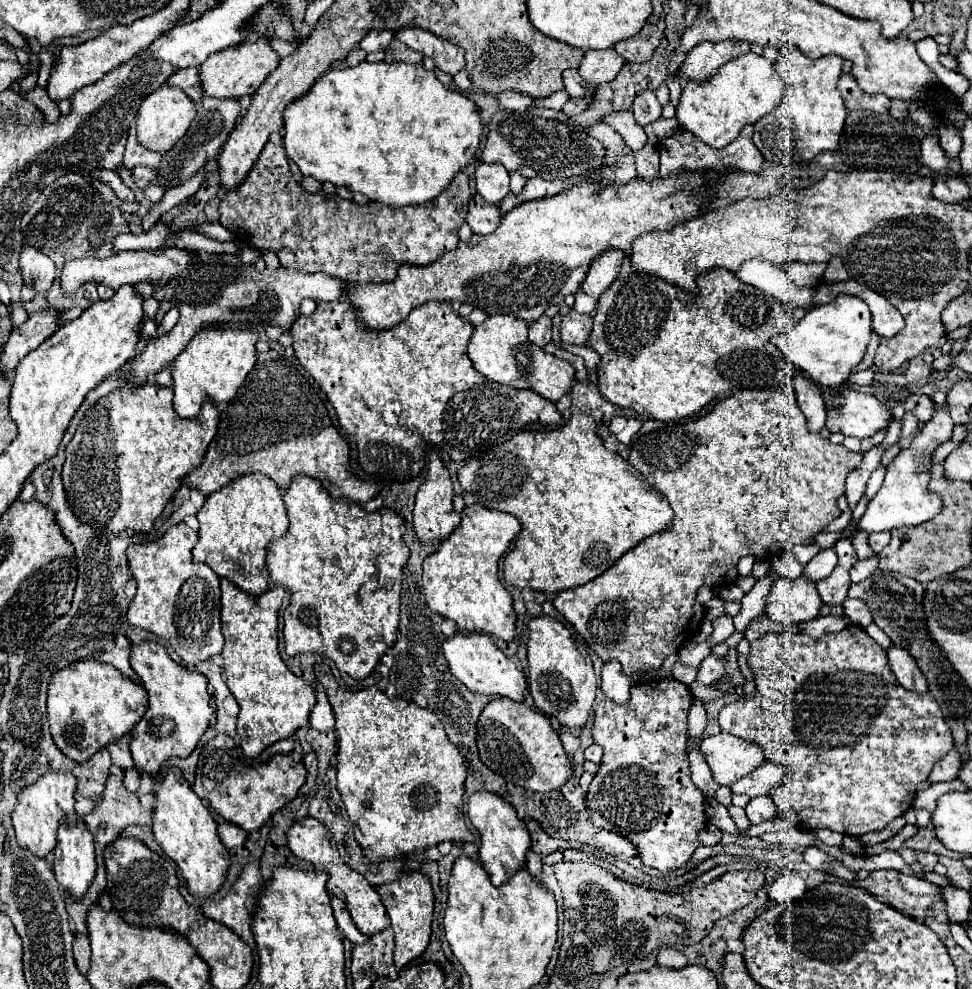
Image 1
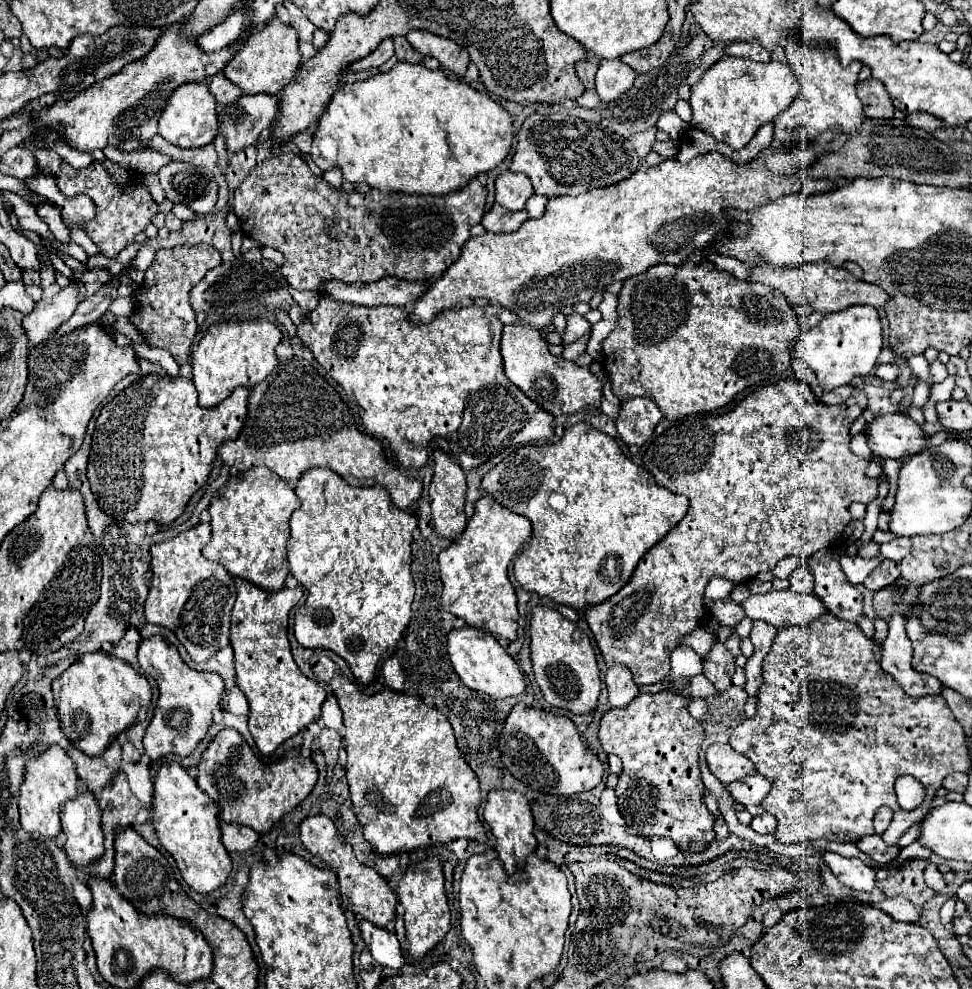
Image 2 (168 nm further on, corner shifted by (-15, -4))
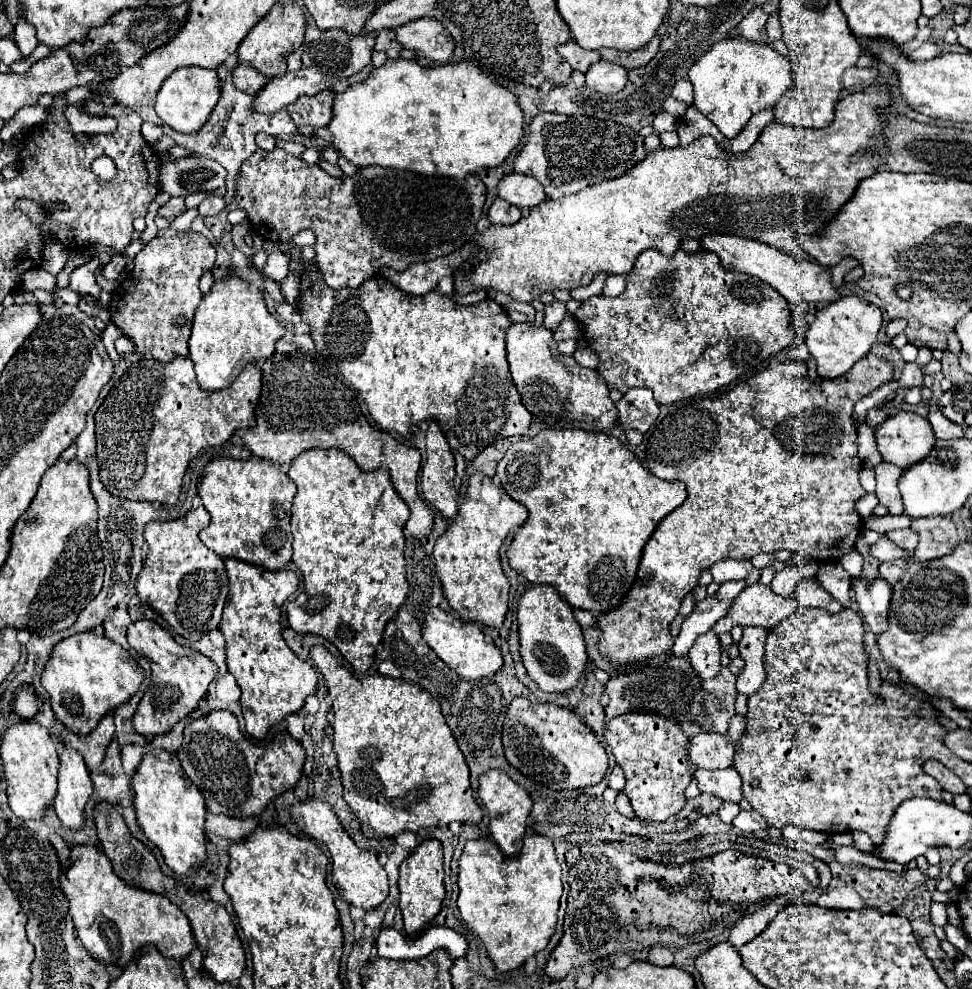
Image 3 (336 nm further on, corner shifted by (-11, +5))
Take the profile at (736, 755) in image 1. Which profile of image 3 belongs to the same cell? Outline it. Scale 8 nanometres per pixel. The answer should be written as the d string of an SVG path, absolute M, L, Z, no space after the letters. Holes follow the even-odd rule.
M697 734L689 740L689 760L699 768L729 768L733 766L733 744L723 734Z

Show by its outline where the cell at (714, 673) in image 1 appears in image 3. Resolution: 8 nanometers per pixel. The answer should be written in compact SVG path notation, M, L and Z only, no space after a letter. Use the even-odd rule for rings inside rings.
M713 632L701 634L689 650L689 662L701 680L715 678L721 670L721 644Z

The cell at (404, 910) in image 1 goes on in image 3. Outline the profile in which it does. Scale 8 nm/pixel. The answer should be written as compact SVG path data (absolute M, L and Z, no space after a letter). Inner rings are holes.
M425 840L421 842L411 856L407 856L399 868L399 908L405 922L407 934L421 934L433 918L441 910L441 902L445 898L443 888L443 846L439 840Z

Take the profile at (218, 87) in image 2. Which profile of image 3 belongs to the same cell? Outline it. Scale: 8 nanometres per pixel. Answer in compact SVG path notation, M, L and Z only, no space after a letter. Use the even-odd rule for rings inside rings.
M239 64L237 68L231 70L231 78L233 78L233 84L235 84L241 92L251 94L251 96L267 82L267 78L265 78L263 74L255 72L253 68L243 66L243 64Z

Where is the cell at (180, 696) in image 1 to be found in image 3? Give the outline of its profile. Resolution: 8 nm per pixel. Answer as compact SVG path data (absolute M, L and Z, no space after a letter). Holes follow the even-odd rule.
M151 620L133 622L127 630L127 640L129 646L145 656L151 664L151 684L133 716L133 726L145 738L167 734L177 722L187 718L207 696L209 684L217 678L217 666L203 654L179 646L165 628Z

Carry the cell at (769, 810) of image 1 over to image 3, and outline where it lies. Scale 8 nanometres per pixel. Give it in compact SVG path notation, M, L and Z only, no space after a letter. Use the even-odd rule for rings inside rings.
M741 810L739 816L733 820L733 826L743 832L757 832L767 828L767 820L757 810L747 810L747 812Z

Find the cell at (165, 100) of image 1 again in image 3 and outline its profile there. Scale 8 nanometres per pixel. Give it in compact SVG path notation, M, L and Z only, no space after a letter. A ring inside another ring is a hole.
M187 66L187 68L175 70L163 82L163 88L157 94L155 112L163 120L163 124L171 126L173 130L177 130L181 134L195 134L205 126L205 122L211 116L217 100L219 100L217 72L215 70L205 70L201 66Z

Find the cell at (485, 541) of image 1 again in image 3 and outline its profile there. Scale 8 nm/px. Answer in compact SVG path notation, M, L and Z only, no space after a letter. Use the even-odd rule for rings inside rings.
M483 474L471 476L455 520L433 548L435 568L443 586L443 594L459 618L491 628L503 626L505 614L509 610L507 602L511 586L501 568L499 548L503 546L505 538L527 520L527 516L527 508L511 500L501 486L493 484L491 478Z

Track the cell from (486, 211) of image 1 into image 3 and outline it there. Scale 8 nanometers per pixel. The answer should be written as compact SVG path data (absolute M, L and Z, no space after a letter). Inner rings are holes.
M497 198L489 212L487 212L487 218L491 224L515 224L519 218L521 218L521 210L515 208L513 204L507 204L505 200Z

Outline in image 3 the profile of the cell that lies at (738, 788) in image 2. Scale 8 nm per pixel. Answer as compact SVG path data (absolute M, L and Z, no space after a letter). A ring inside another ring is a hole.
M697 768L693 776L703 792L715 794L731 802L739 802L743 798L743 780L735 768L725 768L725 770Z

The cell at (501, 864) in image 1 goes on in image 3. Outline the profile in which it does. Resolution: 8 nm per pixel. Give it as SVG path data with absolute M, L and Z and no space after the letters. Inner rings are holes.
M491 770L485 772L483 776L479 776L479 796L489 812L489 830L491 836L495 838L497 846L501 848L501 852L509 858L517 856L521 846L523 846L523 836L525 836L525 826L527 826L527 816L531 812L531 798L527 794L527 790L519 784L515 784L505 772L499 770Z

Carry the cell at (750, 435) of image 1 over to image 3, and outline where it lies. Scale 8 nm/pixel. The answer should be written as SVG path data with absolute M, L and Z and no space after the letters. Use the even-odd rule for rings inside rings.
M867 354L863 360L859 360L859 364L855 364L849 372L845 372L839 378L833 380L823 380L821 384L809 384L809 374L807 374L807 364L805 362L775 362L771 366L767 366L763 370L763 374L749 378L747 382L741 382L739 386L735 386L733 390L729 390L723 398L687 398L681 402L675 402L671 406L671 412L661 418L655 428L651 430L651 436L647 440L647 468L651 470L651 474L655 474L657 478L663 480L671 480L671 482L683 482L687 486L687 500L683 502L683 506L679 506L677 510L673 510L669 516L663 518L663 522L657 526L657 530L653 532L653 536L649 538L649 542L643 548L643 558L639 562L639 570L637 570L637 580L633 582L631 590L625 594L623 602L597 616L597 626L599 626L599 644L597 650L599 654L605 658L605 662L611 668L617 666L629 666L635 662L643 662L647 658L653 656L661 656L667 654L673 646L673 636L669 634L669 624L675 620L683 598L699 584L699 572L703 568L709 568L713 562L717 560L725 560L725 558L737 558L737 560L751 560L757 554L775 554L777 550L793 550L805 558L813 558L813 560L839 560L839 556L843 556L843 552L851 550L855 546L855 540L861 532L861 516L855 510L855 502L865 496L865 488L859 484L859 470L861 470L861 460L857 456L857 430L853 426L851 420L851 412L853 412L853 404L871 394L875 388L879 388L885 382L893 380L893 366L879 360L873 354Z

